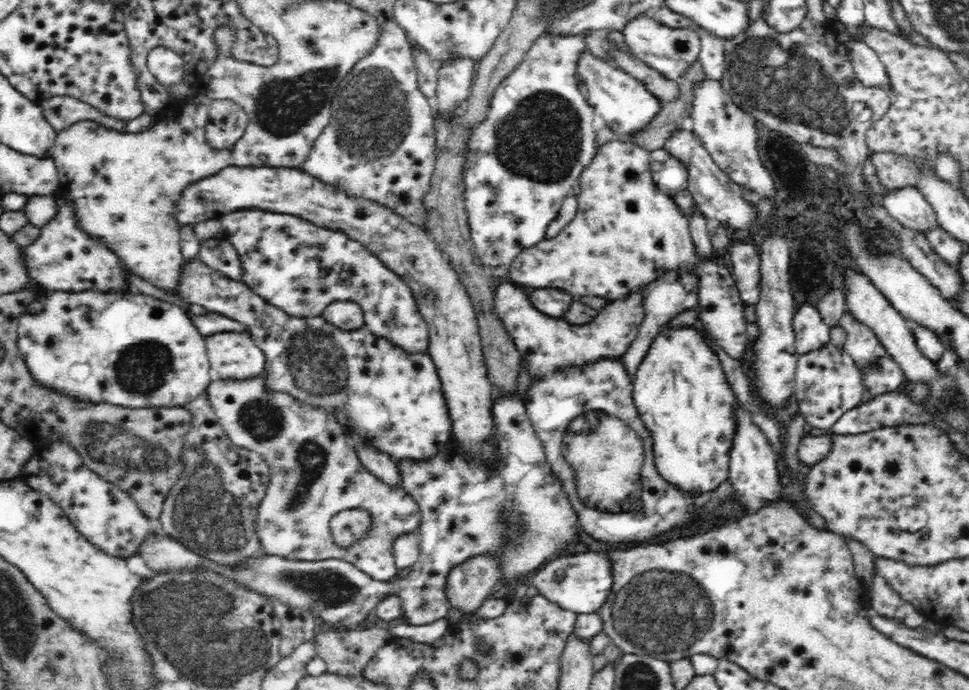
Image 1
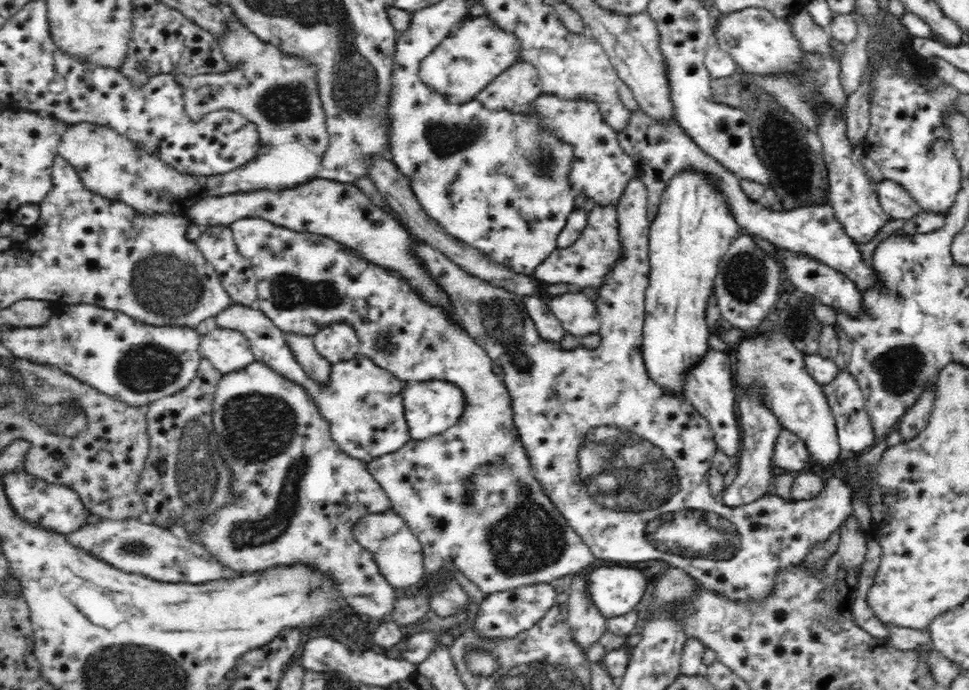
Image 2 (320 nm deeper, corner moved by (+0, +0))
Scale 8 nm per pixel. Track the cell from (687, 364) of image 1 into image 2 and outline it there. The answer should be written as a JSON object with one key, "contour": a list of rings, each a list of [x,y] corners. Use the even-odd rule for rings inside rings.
{"contour":[[[682,168],[668,180],[661,196],[655,220],[649,228],[649,284],[645,292],[646,318],[643,328],[643,364],[652,381],[668,391],[682,392],[683,375],[692,364],[709,352],[711,329],[706,321],[706,307],[713,295],[714,280],[727,248],[740,235],[741,228],[722,195],[721,184],[706,172]]]}

